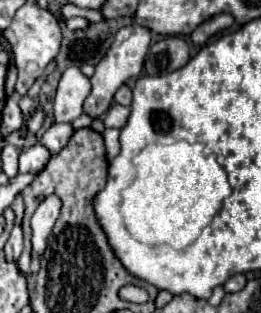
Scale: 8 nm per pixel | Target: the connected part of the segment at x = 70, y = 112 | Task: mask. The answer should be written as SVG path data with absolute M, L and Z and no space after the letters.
M78 66L64 70L56 98L54 98L54 118L56 122L72 122L82 114L82 102L90 92L90 78L80 72Z

